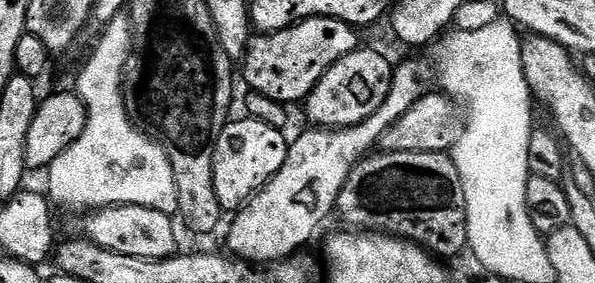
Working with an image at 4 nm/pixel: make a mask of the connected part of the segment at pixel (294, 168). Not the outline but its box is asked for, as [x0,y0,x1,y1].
[228,63,426,266]

